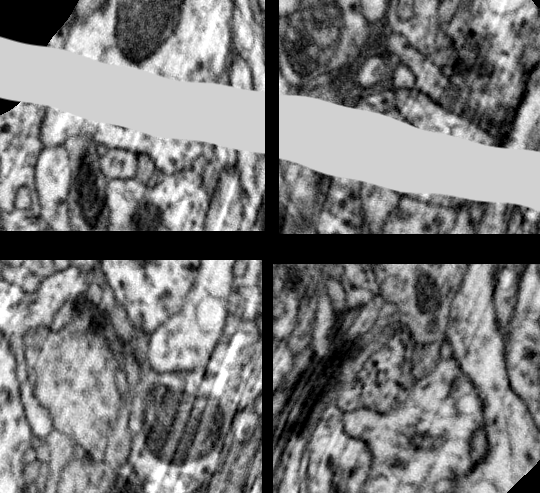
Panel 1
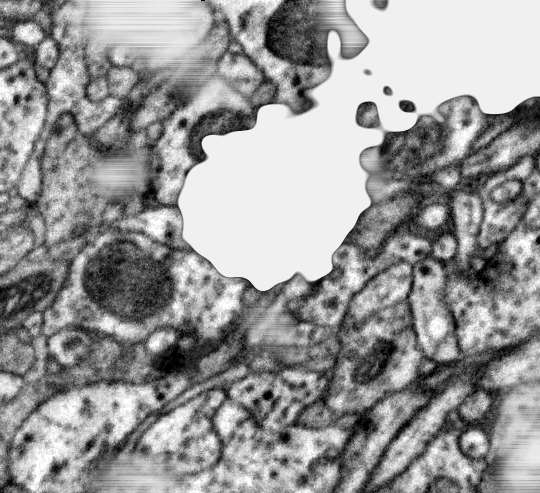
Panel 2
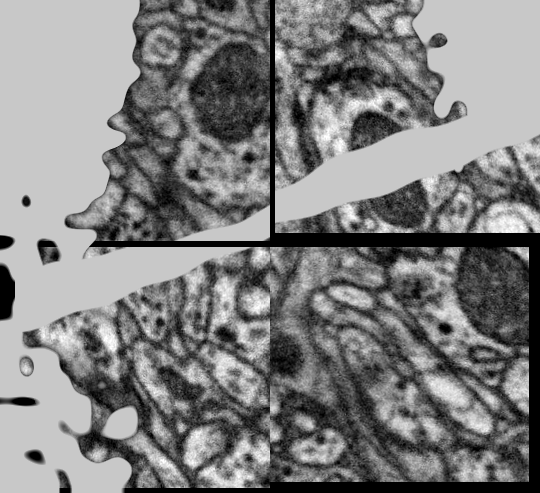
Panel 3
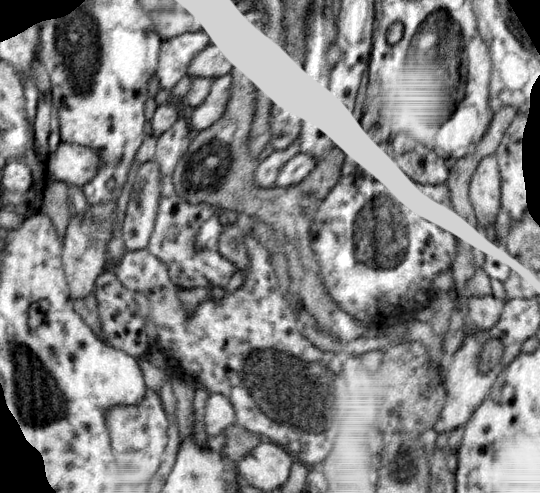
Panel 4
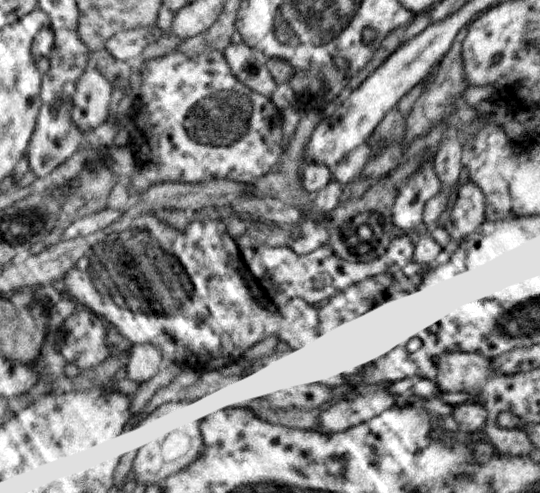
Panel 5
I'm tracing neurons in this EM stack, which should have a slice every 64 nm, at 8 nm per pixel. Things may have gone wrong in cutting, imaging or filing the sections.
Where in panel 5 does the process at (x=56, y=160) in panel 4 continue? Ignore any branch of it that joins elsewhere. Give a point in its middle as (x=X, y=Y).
(x=533, y=397)

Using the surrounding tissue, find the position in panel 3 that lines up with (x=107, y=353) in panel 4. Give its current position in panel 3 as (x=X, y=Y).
(x=103, y=222)

